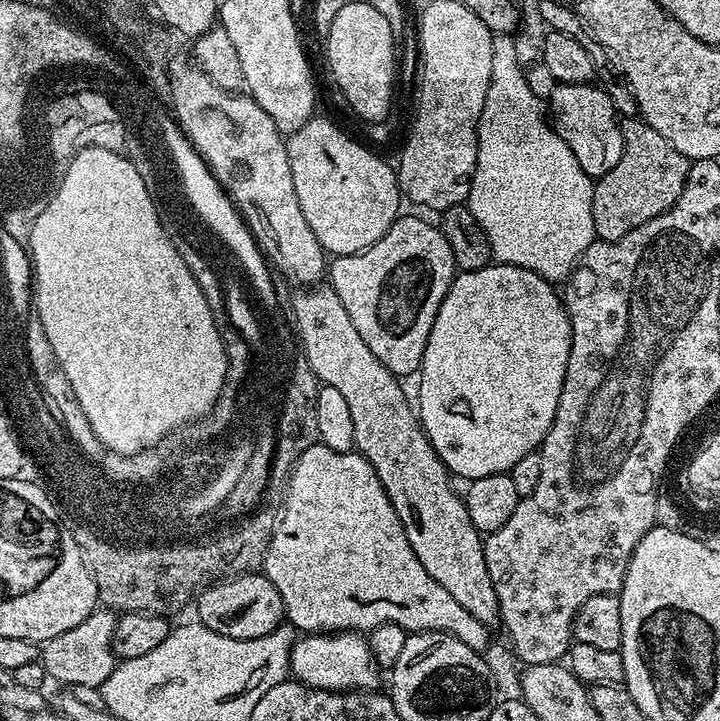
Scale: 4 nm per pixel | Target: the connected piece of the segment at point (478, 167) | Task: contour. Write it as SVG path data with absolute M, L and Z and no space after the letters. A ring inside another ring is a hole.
M493 35L492 38L492 81L486 90L480 125L476 128L478 154L466 203L470 214L478 218L478 226L482 226L490 242L495 263L534 270L534 274L549 282L567 281L578 258L582 258L582 254L596 239L592 213L594 180L586 174L586 170L582 170L582 166L578 166L578 158L574 158L570 146L562 142L562 138L552 127L545 105L542 100L540 104L531 82L524 77L524 68L520 65L520 56L516 53L514 41L512 36Z

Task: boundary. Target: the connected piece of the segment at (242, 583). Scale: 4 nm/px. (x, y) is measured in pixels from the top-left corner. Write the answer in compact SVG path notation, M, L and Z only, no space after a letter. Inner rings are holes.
M259 571L245 572L207 585L195 597L195 604L196 612L200 615L197 616L199 623L235 640L262 638L286 620L282 594L278 594L278 590L274 590L274 582L270 582L270 578Z

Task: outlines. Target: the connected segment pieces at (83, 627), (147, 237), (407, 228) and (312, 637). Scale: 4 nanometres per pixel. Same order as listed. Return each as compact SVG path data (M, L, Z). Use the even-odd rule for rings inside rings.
M97 607L74 630L66 630L66 634L58 634L54 638L43 641L42 663L44 671L52 676L60 686L94 686L99 688L110 678L116 669L118 657L112 651L112 639L116 629L117 613L103 607Z
M84 148L72 159L66 174L60 179L58 190L53 192L44 209L31 221L32 233L27 234L26 244L30 249L31 267L34 269L34 311L40 315L39 331L44 340L53 347L54 357L64 369L70 370L72 384L86 404L92 420L120 420L126 424L126 432L134 432L145 444L163 428L168 420L189 420L206 416L215 406L227 376L228 358L224 342L214 324L214 315L206 304L206 298L194 276L180 257L167 230L162 226L159 214L143 184L143 180L126 158L101 148Z
M407 214L397 216L396 221L390 226L390 230L381 240L374 242L374 246L370 246L366 251L358 254L337 256L326 268L330 287L336 291L338 298L342 298L342 306L346 306L346 314L350 314L350 322L354 322L354 330L358 330L362 342L366 342L366 346L370 346L370 354L374 354L374 358L378 358L378 362L382 362L382 366L386 366L397 378L405 378L404 376L410 375L411 372L412 375L419 373L422 354L426 350L426 338L430 338L430 326L434 326L438 306L442 306L442 298L446 298L446 290L450 290L452 279L457 274L458 269L454 262L454 254L450 254L450 242L446 242L446 238L440 233L439 227L435 223L427 224L420 216L407 216Z
M334 632L331 634L304 634L292 646L291 675L307 688L321 688L327 692L376 690L381 687L381 669L370 654L367 639L359 632Z

